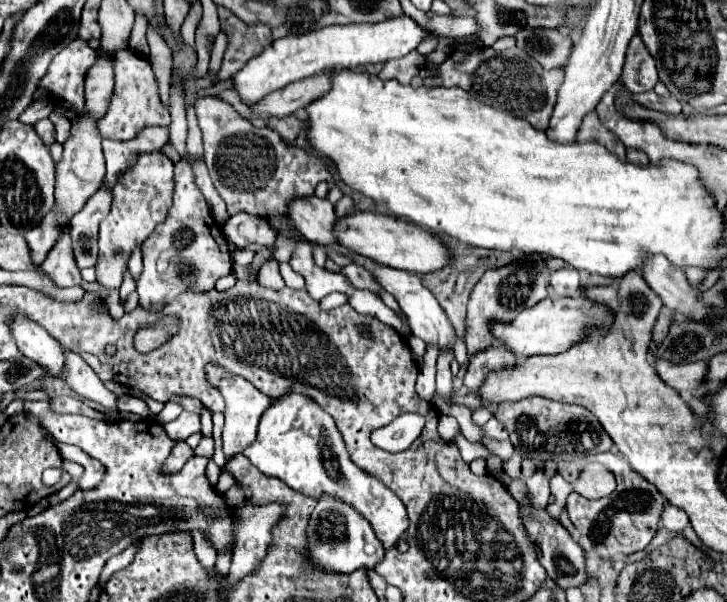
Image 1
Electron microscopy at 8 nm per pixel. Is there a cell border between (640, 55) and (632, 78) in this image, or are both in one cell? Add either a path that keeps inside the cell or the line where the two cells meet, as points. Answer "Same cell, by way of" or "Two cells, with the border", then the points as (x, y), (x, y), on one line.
Same cell, by way of (632, 75)

